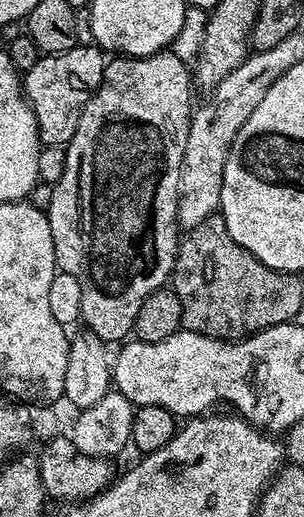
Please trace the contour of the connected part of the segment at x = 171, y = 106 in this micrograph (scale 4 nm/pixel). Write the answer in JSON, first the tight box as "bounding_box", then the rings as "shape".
{"bounding_box":[45,50,193,342],"shape":[[[164,50],[152,56],[119,56],[106,61],[103,70],[103,83],[89,98],[85,110],[81,114],[81,122],[77,122],[77,134],[65,145],[67,157],[63,160],[63,173],[51,192],[51,201],[45,204],[49,218],[49,230],[53,230],[53,250],[55,262],[60,273],[75,279],[79,287],[79,312],[83,315],[86,331],[97,334],[97,338],[108,342],[123,342],[132,335],[137,318],[137,310],[141,310],[141,302],[149,298],[157,289],[170,281],[175,271],[175,256],[179,252],[181,229],[179,211],[177,210],[177,186],[181,174],[181,162],[185,154],[185,142],[189,138],[189,122],[193,111],[191,104],[191,88],[193,89],[193,72],[188,61],[177,58],[177,54]]]}

